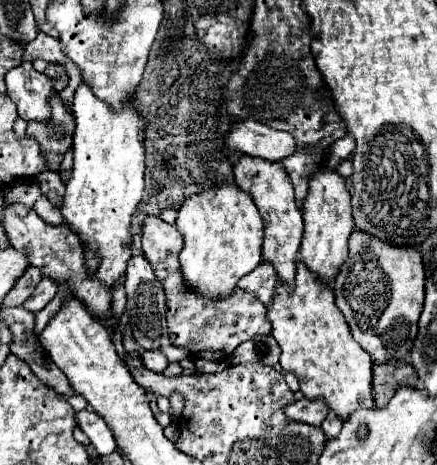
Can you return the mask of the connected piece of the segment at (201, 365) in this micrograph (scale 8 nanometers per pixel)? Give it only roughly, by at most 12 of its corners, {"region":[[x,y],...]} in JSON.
{"region":[[194,360],[194,366],[202,374],[222,372],[228,362]]}

